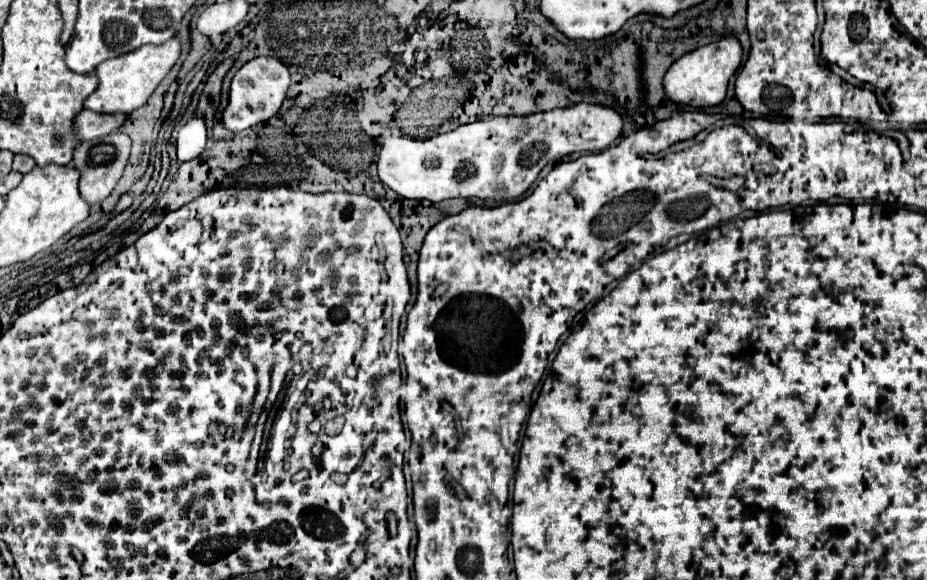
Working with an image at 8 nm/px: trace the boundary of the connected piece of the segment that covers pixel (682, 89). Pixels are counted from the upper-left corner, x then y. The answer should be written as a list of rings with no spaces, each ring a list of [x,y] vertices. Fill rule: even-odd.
[[[727,36],[719,42],[701,46],[693,50],[691,54],[681,56],[665,74],[663,90],[665,98],[673,104],[687,104],[693,108],[711,108],[719,106],[725,100],[729,78],[735,74],[735,70],[741,64],[741,44],[737,38]]]

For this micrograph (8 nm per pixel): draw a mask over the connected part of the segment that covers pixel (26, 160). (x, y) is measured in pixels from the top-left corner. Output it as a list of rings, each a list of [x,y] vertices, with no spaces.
[[[23,154],[14,155],[14,161],[12,169],[25,175],[31,171],[31,168],[35,166],[35,160],[29,158],[29,156],[23,156]]]

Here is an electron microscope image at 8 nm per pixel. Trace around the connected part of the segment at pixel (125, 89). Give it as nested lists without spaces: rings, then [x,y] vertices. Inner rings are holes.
[[[171,38],[159,46],[141,46],[131,54],[123,54],[119,58],[103,62],[103,66],[95,70],[95,74],[99,74],[99,88],[85,100],[85,108],[101,114],[115,114],[115,112],[131,114],[149,100],[153,90],[169,74],[179,56],[181,56],[181,42],[179,38]]]

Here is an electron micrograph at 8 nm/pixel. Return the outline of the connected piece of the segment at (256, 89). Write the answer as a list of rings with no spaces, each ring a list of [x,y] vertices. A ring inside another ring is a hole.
[[[267,56],[249,60],[243,68],[239,68],[239,72],[235,74],[235,78],[231,82],[229,104],[223,112],[225,128],[229,128],[233,132],[241,132],[241,130],[247,130],[259,122],[269,120],[281,108],[287,88],[289,88],[289,72],[281,60],[267,58]]]

